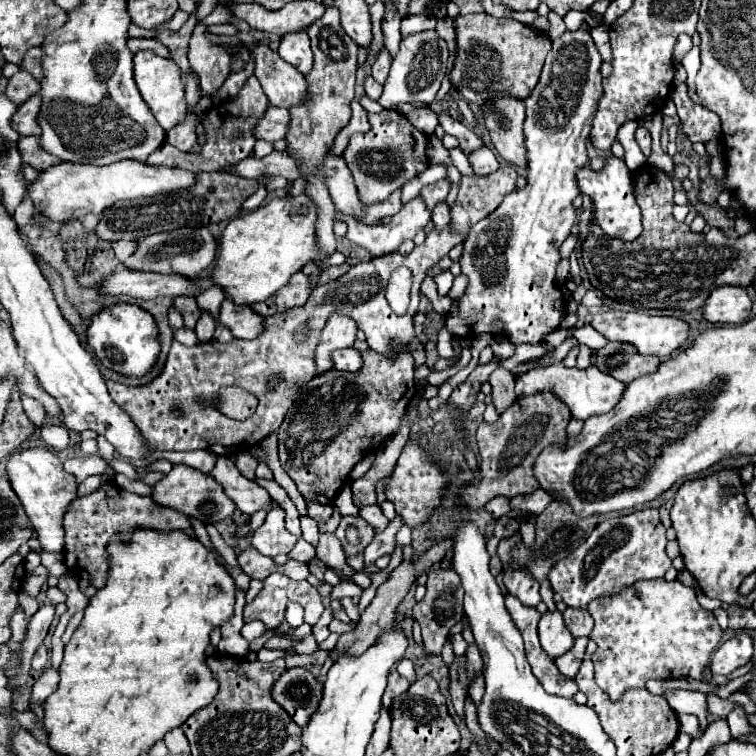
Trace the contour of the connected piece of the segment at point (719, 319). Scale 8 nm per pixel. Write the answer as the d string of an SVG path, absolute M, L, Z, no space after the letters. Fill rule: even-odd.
M723 285L719 291L713 291L703 307L703 317L711 323L729 323L739 325L751 317L753 301L749 299L743 287Z

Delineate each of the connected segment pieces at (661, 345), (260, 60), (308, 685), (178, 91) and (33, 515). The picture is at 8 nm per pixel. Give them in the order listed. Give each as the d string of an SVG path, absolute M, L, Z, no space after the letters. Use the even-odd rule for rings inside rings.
M603 311L593 315L591 325L603 333L609 341L625 341L635 345L643 355L657 355L657 357L673 357L679 353L689 337L689 323L679 317L667 315L649 315L649 313L623 313L623 311Z
M265 45L251 47L255 53L255 75L273 107L301 105L309 95L309 83L297 67L283 61Z
M305 667L285 669L273 683L271 697L299 727L305 727L323 699L323 683Z
M137 51L133 57L133 69L135 69L135 83L139 87L139 93L143 101L149 105L151 113L155 115L157 123L169 131L173 125L183 121L187 115L187 103L183 97L183 83L181 83L181 71L171 59L163 59L151 51Z
M39 447L39 449L25 449L21 453L15 453L9 463L9 481L17 497L21 499L21 505L25 507L25 513L37 531L37 539L43 551L49 553L61 553L65 543L65 529L63 529L63 517L69 509L69 505L77 499L77 479L75 475L67 473L63 469L63 463L55 457L55 453Z

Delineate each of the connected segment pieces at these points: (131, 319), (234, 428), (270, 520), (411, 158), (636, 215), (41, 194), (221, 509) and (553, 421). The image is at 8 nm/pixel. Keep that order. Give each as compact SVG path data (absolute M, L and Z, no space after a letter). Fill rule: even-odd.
M115 303L95 313L87 329L87 343L95 351L97 359L107 369L113 369L129 377L141 377L153 367L161 351L157 337L159 337L159 331L153 315L141 309L139 305L131 305L131 303Z
M447 227L443 231L431 231L425 243L417 245L407 257L395 253L361 261L353 265L343 277L325 285L317 285L305 305L269 315L263 321L263 331L253 341L233 339L231 343L221 345L213 339L207 343L197 343L195 347L185 347L179 341L173 341L159 377L139 387L127 387L123 383L107 379L105 383L109 395L135 421L143 437L149 439L151 447L159 451L205 449L215 455L237 457L239 453L257 447L265 437L277 431L283 423L287 409L295 403L301 385L317 377L315 347L331 313L341 313L355 319L359 329L367 337L367 345L381 355L389 355L391 341L395 341L397 345L407 345L415 337L413 315L419 311L421 283L427 277L427 271L435 267L457 243L461 243L461 237L453 235ZM401 265L413 271L413 287L407 315L399 317L391 311L385 299L385 287L391 271ZM301 327L303 341L297 341L297 331ZM273 375L277 375L279 383L269 389ZM225 387L241 387L255 395L259 399L257 411L245 421L229 419L227 415L223 415L213 399L217 399L219 389Z
M281 507L271 509L267 513L265 523L253 533L251 545L267 555L267 557L277 557L279 553L289 553L297 543L297 537L287 531L285 527L285 511Z
M385 109L381 113L369 113L369 125L371 129L367 133L355 133L349 139L349 145L345 149L347 167L353 173L355 185L359 187L359 197L363 203L377 203L387 199L393 191L401 189L405 183L421 175L427 165L427 143L429 137L413 127L399 111Z
M609 155L603 169L601 171L593 171L589 167L585 167L583 171L579 171L579 187L583 195L589 195L595 203L595 217L599 221L599 225L603 227L603 231L609 237L619 237L625 241L633 241L639 237L641 233L641 211L639 205L635 203L633 197L633 187L631 187L631 179L629 179L629 169L625 165L623 159Z
M117 161L111 165L79 165L79 163L59 163L49 167L39 175L35 183L29 185L27 195L33 203L55 221L83 219L85 215L103 215L117 201L145 199L163 195L169 191L189 189L195 185L195 173L179 167L157 167L141 161Z
M173 465L171 473L167 473L155 487L153 487L153 501L165 507L171 507L175 511L181 511L185 515L191 515L199 521L209 521L209 523L217 523L223 521L227 517L233 515L233 511L237 509L235 503L227 497L225 489L207 473L193 469L189 465Z
M539 391L533 395L519 397L505 413L499 415L495 423L483 421L477 427L477 445L479 445L479 467L481 477L461 491L461 503L469 507L483 507L497 495L513 499L515 495L531 493L539 487L539 481L533 475L533 465L539 453L549 445L563 447L567 443L567 423L571 419L569 407L553 393Z

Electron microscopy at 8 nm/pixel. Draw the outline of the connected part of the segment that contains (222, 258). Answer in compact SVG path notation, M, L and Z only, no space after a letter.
M307 195L275 197L257 211L231 219L221 237L221 253L213 269L213 281L221 285L237 305L269 299L291 275L319 255L315 221L317 205Z

